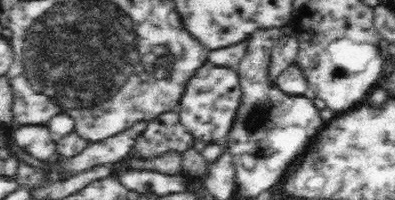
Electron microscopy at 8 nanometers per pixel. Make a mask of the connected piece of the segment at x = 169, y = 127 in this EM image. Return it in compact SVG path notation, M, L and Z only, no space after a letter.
M169 109L161 114L157 113L147 121L147 128L143 132L139 132L137 137L134 138L135 144L131 146L131 150L119 160L108 164L111 178L119 181L119 178L125 172L133 170L133 162L137 162L137 160L144 162L144 164L149 164L151 160L163 158L170 153L177 153L182 156L184 152L187 152L190 148L194 148L196 138L181 124L178 112L175 109Z

